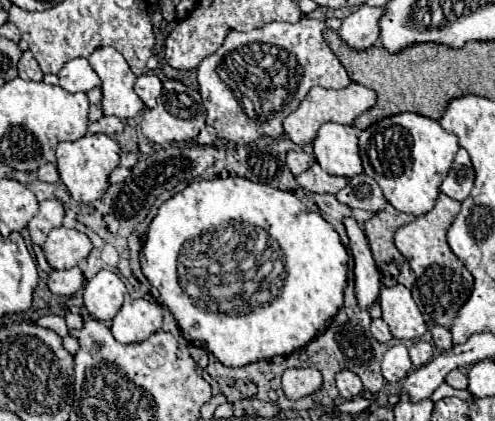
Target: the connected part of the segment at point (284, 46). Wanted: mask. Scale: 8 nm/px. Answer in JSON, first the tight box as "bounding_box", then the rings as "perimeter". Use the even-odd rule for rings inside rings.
{"bounding_box":[197,18,351,144],"perimeter":[[[301,18],[297,24],[285,24],[285,22],[271,22],[263,28],[257,28],[253,32],[231,32],[225,38],[225,44],[211,56],[207,56],[199,68],[197,68],[197,82],[199,82],[199,94],[203,98],[203,106],[207,110],[207,124],[217,130],[217,136],[223,140],[231,140],[235,144],[249,144],[257,140],[259,136],[271,136],[279,138],[283,134],[283,118],[289,116],[299,102],[305,98],[305,94],[311,90],[311,86],[323,86],[323,88],[347,88],[351,84],[343,64],[333,54],[329,44],[323,38],[323,26],[325,22],[315,18]]]}

